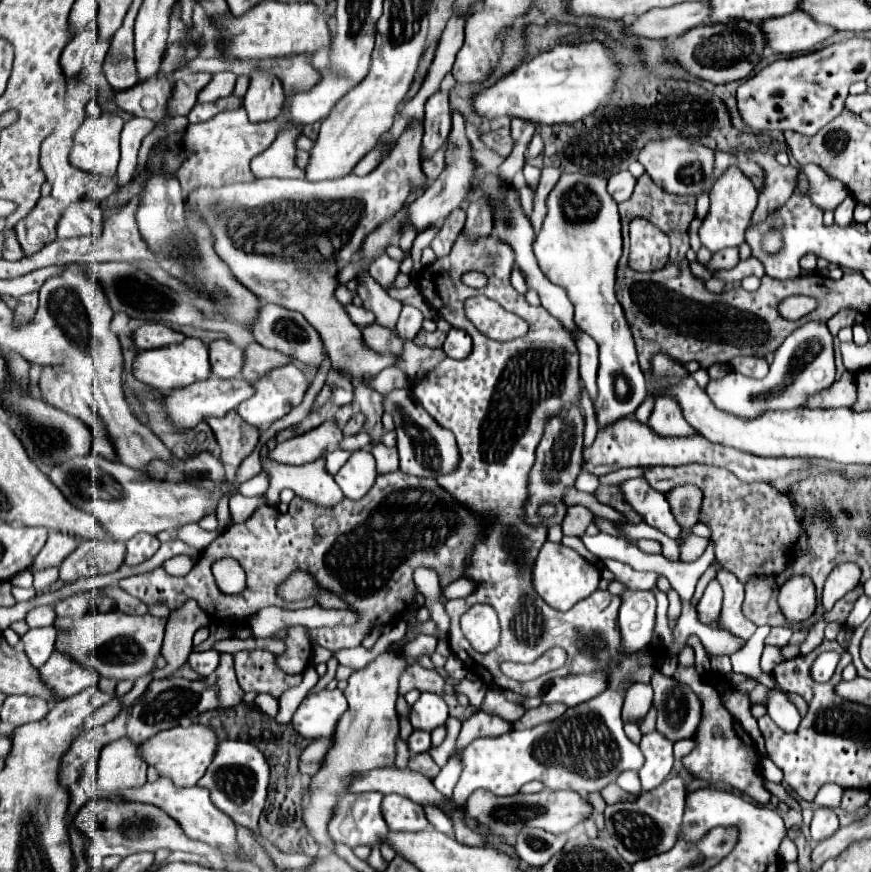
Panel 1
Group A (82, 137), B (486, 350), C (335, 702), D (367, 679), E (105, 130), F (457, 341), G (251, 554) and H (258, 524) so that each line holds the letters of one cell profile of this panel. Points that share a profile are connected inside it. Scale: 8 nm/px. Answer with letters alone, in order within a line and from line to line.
A E
B
C
D
F
G H

